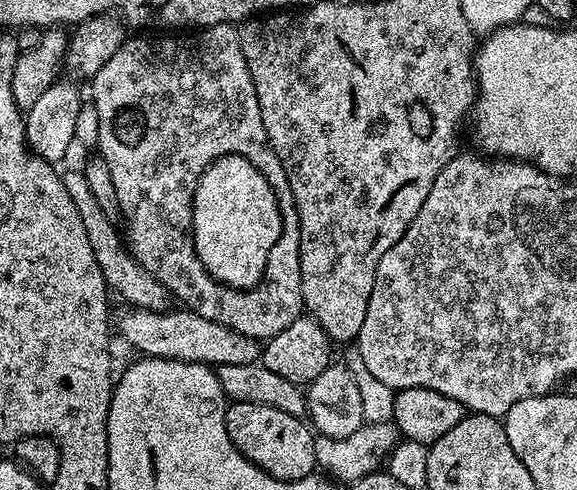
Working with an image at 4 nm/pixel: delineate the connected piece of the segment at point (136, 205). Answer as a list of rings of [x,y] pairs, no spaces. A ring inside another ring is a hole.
[[[220,23],[214,27],[194,30],[192,33],[174,34],[177,35],[174,39],[169,36],[172,35],[169,33],[162,34],[165,35],[162,39],[126,38],[124,45],[115,53],[115,57],[111,57],[111,61],[107,61],[107,65],[103,65],[103,69],[99,69],[99,73],[92,76],[93,95],[91,95],[91,101],[99,113],[99,137],[97,138],[96,150],[105,159],[107,167],[111,171],[111,178],[115,183],[115,192],[118,194],[121,219],[123,224],[125,223],[123,239],[133,260],[143,269],[147,269],[147,273],[151,273],[151,277],[155,277],[160,283],[167,285],[170,296],[176,302],[177,299],[181,302],[178,304],[184,305],[190,311],[199,313],[199,317],[207,317],[207,321],[215,321],[219,325],[229,327],[232,331],[238,331],[252,339],[268,341],[279,333],[283,333],[283,329],[287,329],[287,325],[291,325],[291,321],[295,321],[305,311],[303,285],[301,284],[301,230],[299,229],[299,213],[295,209],[295,197],[291,193],[291,181],[287,181],[287,169],[283,169],[283,161],[279,161],[275,149],[271,149],[267,129],[263,129],[263,117],[259,113],[259,97],[255,93],[255,85],[251,81],[251,73],[247,69],[247,61],[243,57],[243,49],[237,32],[238,28],[234,24]],[[225,155],[238,155],[246,158],[269,182],[281,206],[281,236],[279,241],[275,241],[275,245],[267,257],[263,277],[255,287],[248,289],[234,289],[225,286],[223,283],[218,283],[210,275],[209,270],[201,264],[197,250],[193,248],[193,194],[197,188],[197,182],[201,179],[203,172],[215,160]]]

